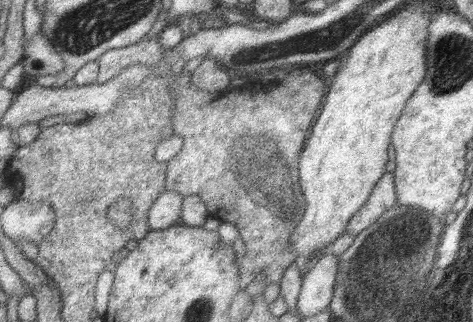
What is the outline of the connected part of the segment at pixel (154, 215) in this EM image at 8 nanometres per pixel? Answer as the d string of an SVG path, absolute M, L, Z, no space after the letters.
M175 191L161 193L149 209L149 217L147 217L149 229L163 231L181 223L181 209L183 209L181 203L183 203L183 197L179 193Z

